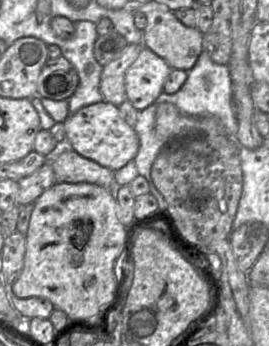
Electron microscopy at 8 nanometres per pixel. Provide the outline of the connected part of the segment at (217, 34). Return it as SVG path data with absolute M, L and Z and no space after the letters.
M213 16L209 29L203 34L202 49L214 63L228 65L231 56L229 20Z

